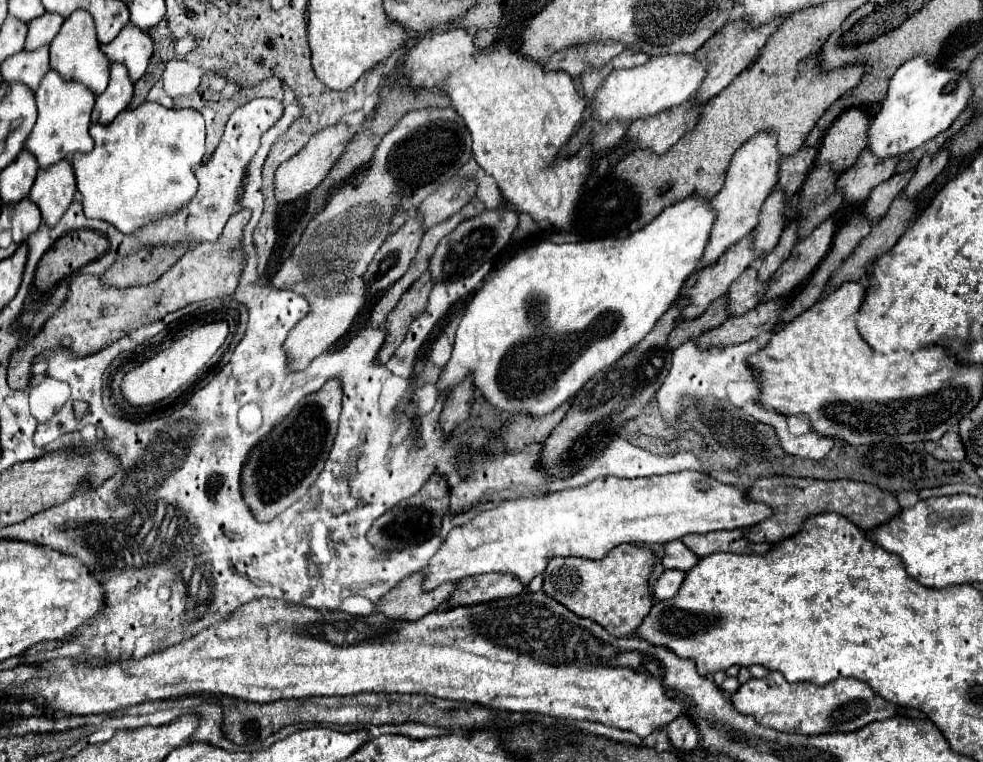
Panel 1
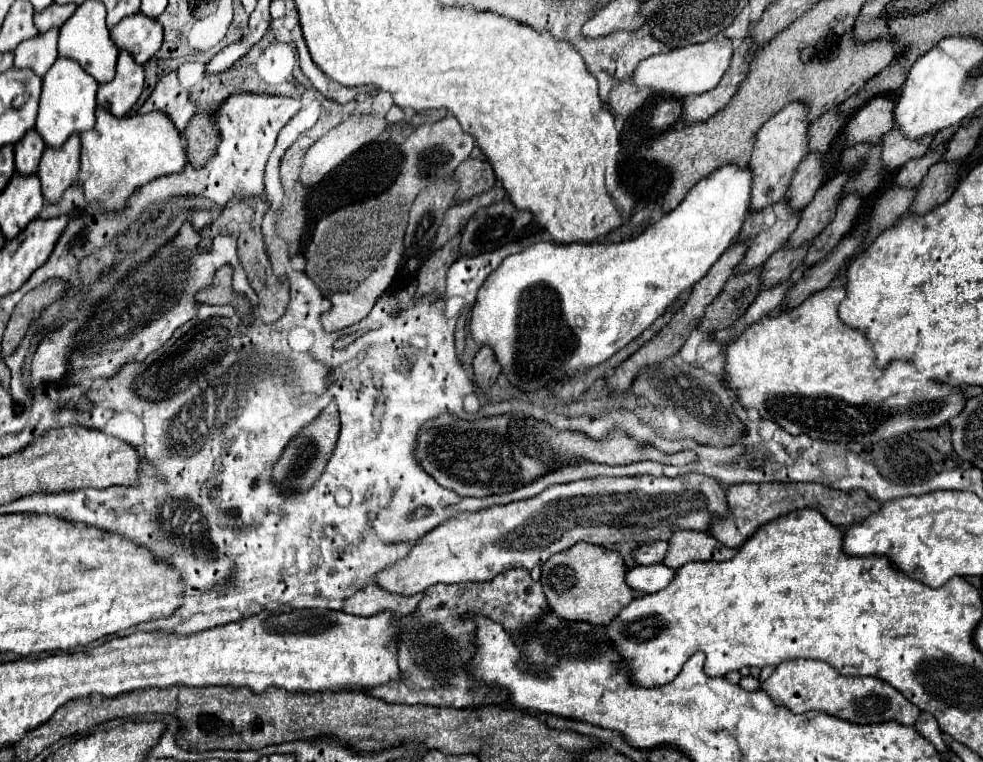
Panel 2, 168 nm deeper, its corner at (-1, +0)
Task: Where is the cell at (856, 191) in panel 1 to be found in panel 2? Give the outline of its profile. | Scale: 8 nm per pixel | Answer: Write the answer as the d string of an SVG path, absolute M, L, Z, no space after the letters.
M896 129L886 133L880 141L882 145L882 165L886 171L896 171L902 165L906 165L910 159L922 157L928 151L932 137L922 137L922 139L906 139L900 135Z

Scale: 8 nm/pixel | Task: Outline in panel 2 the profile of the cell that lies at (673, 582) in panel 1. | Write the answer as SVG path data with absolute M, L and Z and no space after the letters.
M638 565L628 571L626 583L640 593L656 593L674 581L676 571L666 565Z

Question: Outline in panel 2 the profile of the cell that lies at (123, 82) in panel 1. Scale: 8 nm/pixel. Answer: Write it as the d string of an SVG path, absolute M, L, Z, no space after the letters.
M120 51L116 77L110 83L100 85L98 89L98 107L108 109L116 117L124 117L138 101L142 85L144 85L144 69L134 63L130 53Z

